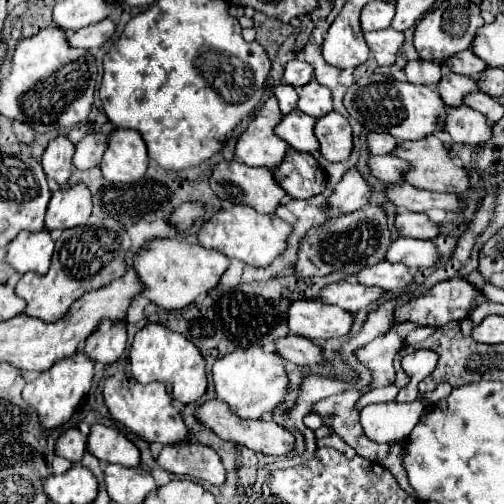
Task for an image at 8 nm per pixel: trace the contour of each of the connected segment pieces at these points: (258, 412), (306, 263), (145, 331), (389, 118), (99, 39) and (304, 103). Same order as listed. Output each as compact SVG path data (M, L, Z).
M249 347L237 349L213 365L213 385L217 397L225 401L233 413L243 419L259 419L269 415L283 401L289 381L281 357L275 351Z
M363 207L355 213L329 217L323 225L311 227L307 235L299 241L295 275L311 277L311 275L329 275L329 273L351 273L355 275L363 267L375 265L385 259L385 251L389 249L391 239L387 231L387 215L381 207Z
M147 323L141 331L137 331L129 351L129 361L131 361L131 373L139 383L159 381L169 389L169 395L181 401L183 405L197 401L207 389L205 361L199 349L189 339L167 329L161 323Z
M379 73L355 81L347 89L343 105L349 111L349 115L357 119L367 131L381 129L381 133L389 133L397 141L407 141L407 139L415 141L439 131L441 129L439 117L445 111L445 105L435 87L395 81L391 75L379 75Z
M103 19L99 23L87 25L79 31L75 31L73 35L69 35L69 45L71 47L81 47L81 49L99 49L103 47L107 41L111 41L115 33L115 23L111 19Z
M315 79L309 81L309 85L303 85L299 89L299 101L297 101L297 109L319 119L327 113L333 111L333 99L329 89L325 89L323 85L319 85Z

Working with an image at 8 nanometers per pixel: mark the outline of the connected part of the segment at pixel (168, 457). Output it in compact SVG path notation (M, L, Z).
M183 441L181 445L165 445L155 459L159 467L179 477L193 477L221 485L225 481L225 467L219 455L197 441Z

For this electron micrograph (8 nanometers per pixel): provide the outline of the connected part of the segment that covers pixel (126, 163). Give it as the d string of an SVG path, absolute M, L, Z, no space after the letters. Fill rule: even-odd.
M111 129L101 161L103 177L111 183L135 183L149 165L143 137L133 129Z

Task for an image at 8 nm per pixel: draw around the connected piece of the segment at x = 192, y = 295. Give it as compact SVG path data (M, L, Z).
M155 239L143 243L131 255L131 267L143 283L143 295L163 309L183 309L199 295L217 287L219 277L229 267L229 259L213 249L201 245L189 245L179 239Z

